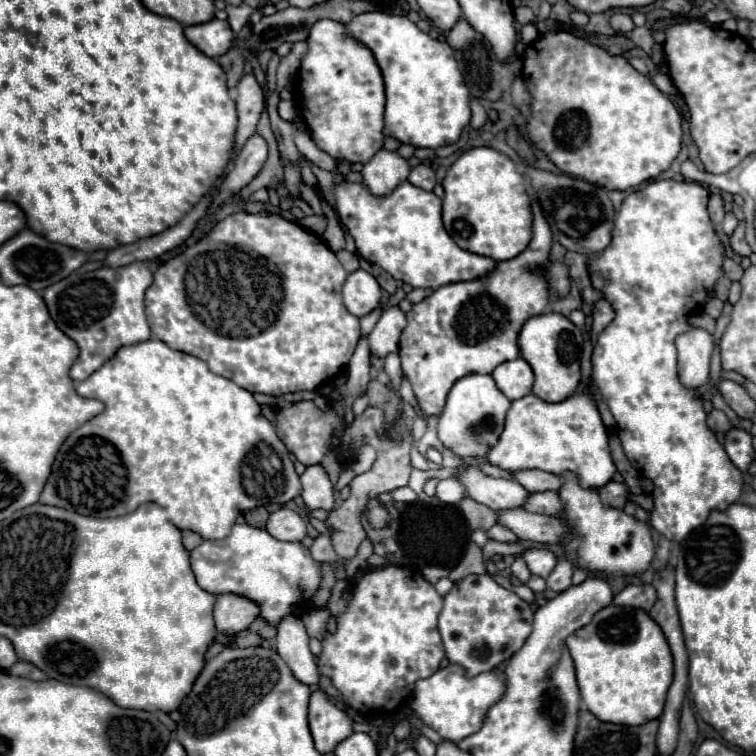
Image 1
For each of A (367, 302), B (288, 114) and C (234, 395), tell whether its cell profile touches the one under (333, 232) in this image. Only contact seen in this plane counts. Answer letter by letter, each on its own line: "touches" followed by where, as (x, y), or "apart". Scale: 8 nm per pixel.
A: apart
B: apart
C: apart

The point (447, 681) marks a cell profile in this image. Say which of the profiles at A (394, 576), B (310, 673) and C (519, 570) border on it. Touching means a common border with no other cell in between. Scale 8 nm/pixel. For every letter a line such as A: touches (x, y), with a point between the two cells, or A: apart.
A: touches (420, 679)
B: apart
C: apart

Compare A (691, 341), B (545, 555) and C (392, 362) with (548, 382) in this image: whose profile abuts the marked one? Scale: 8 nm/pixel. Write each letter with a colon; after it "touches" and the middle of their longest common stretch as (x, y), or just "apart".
A: apart
B: apart
C: apart

